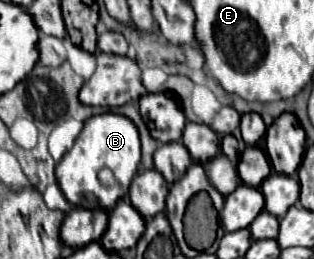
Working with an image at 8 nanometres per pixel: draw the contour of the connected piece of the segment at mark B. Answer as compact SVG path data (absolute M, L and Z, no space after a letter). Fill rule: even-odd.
M105 112L85 120L85 126L77 136L73 148L55 166L55 174L65 198L73 206L81 206L89 210L99 210L99 208L109 210L115 206L117 200L127 198L127 190L137 172L139 162L141 162L141 144L139 144L137 126L121 114ZM103 166L109 166L115 174L113 188L103 188L97 180L97 172Z

